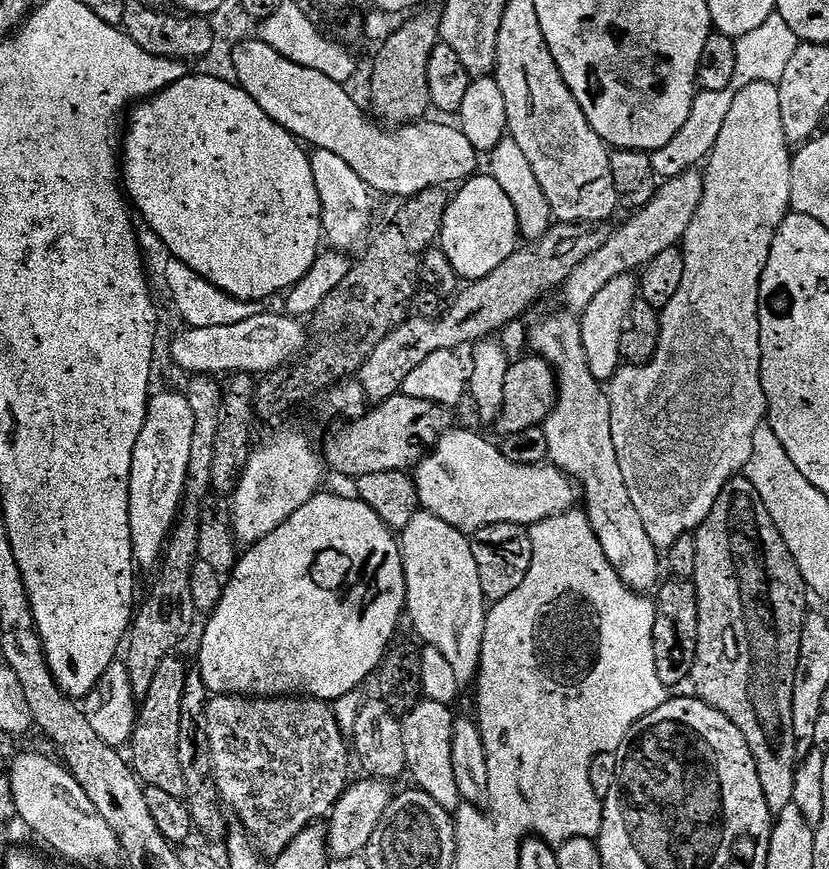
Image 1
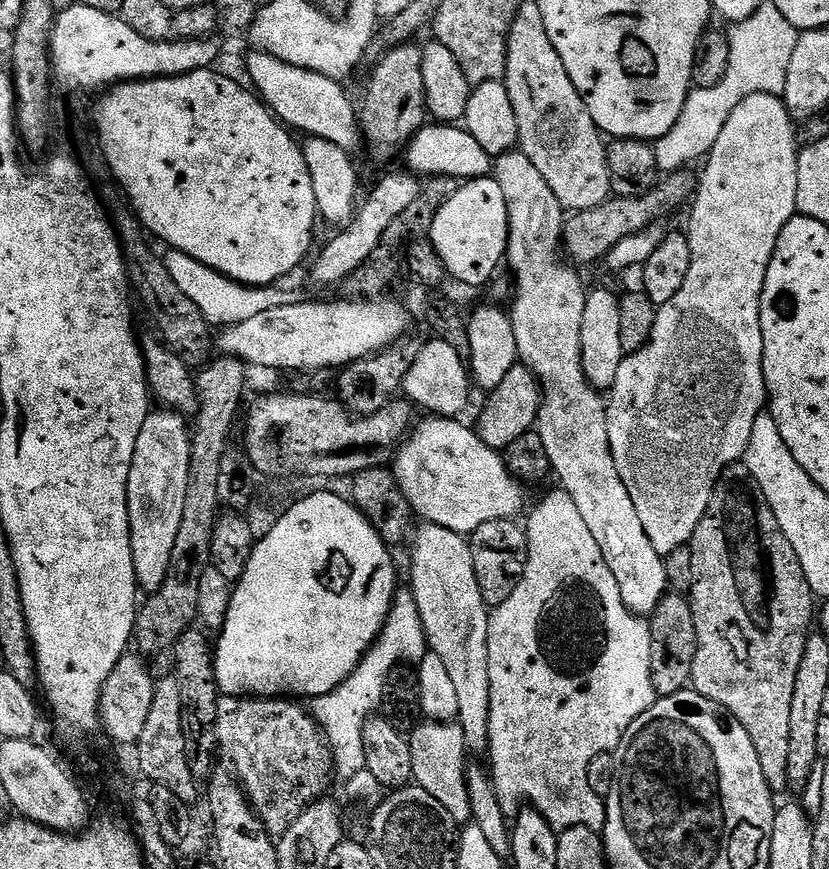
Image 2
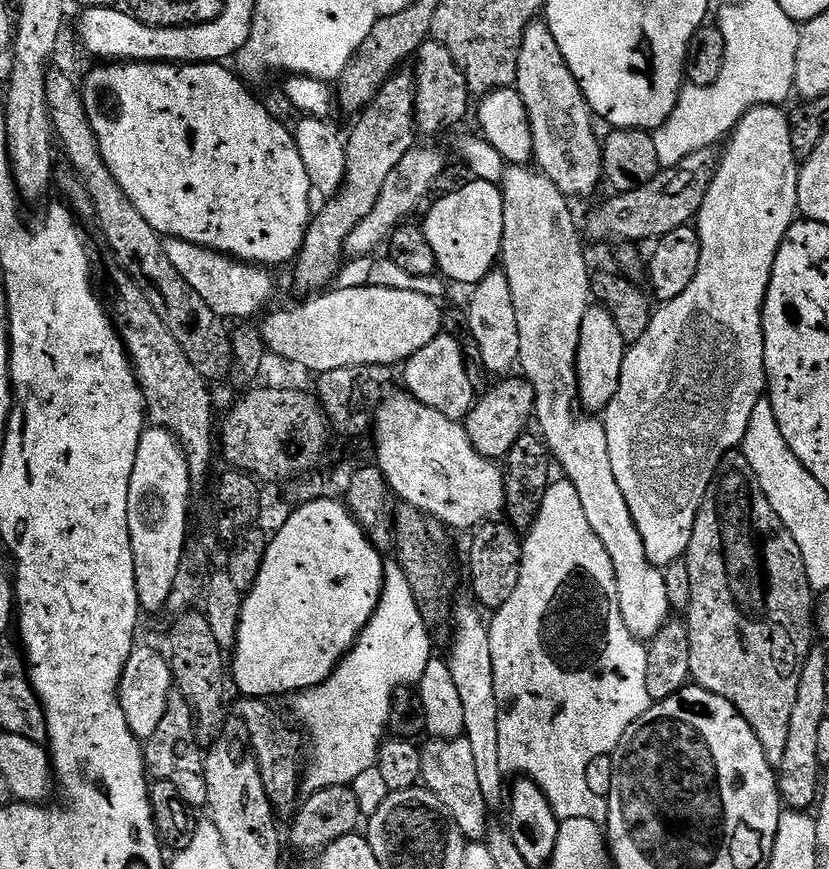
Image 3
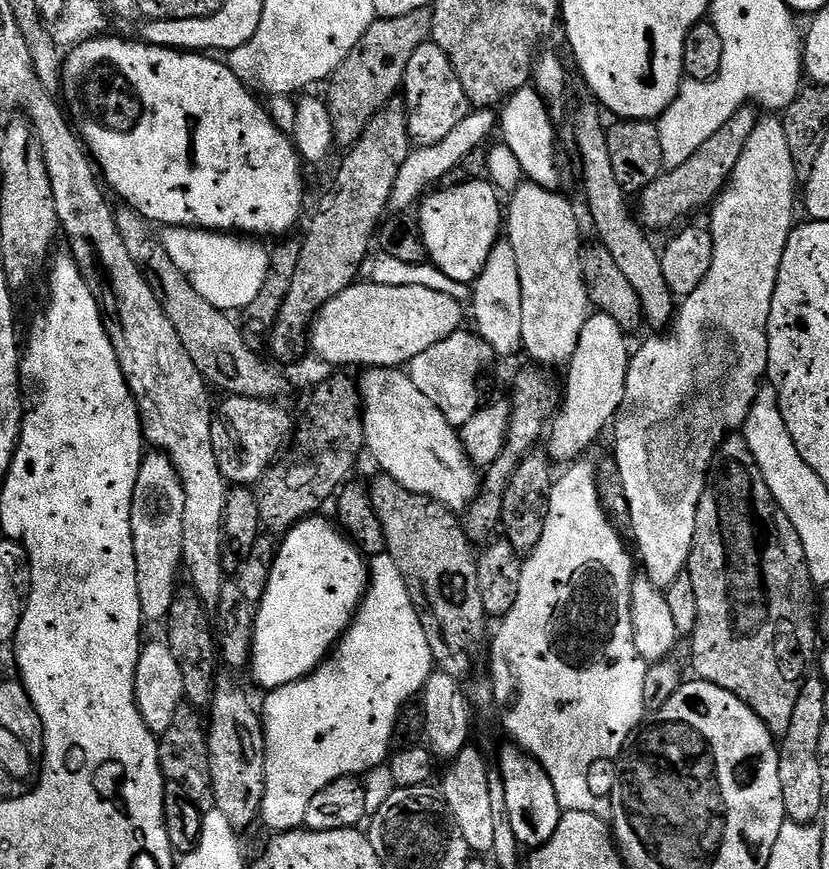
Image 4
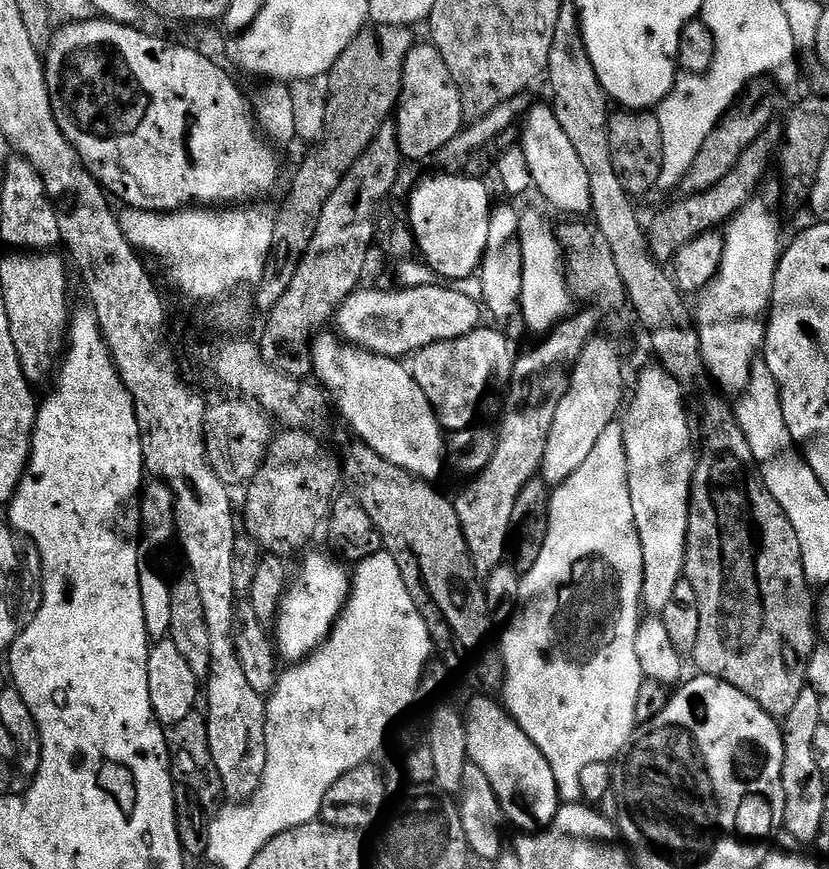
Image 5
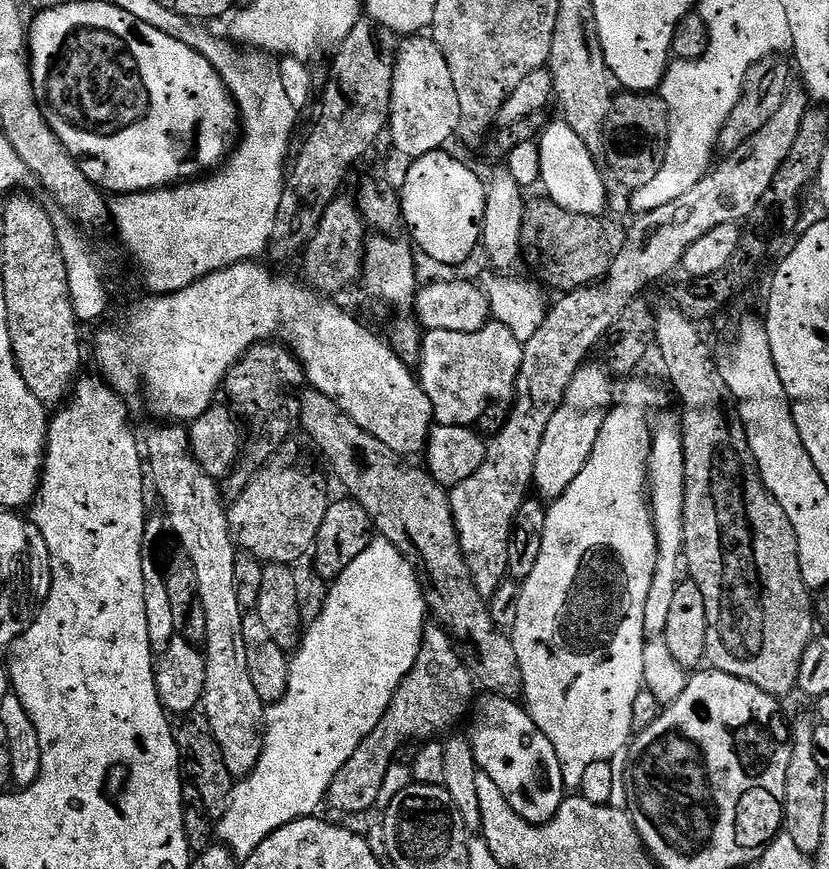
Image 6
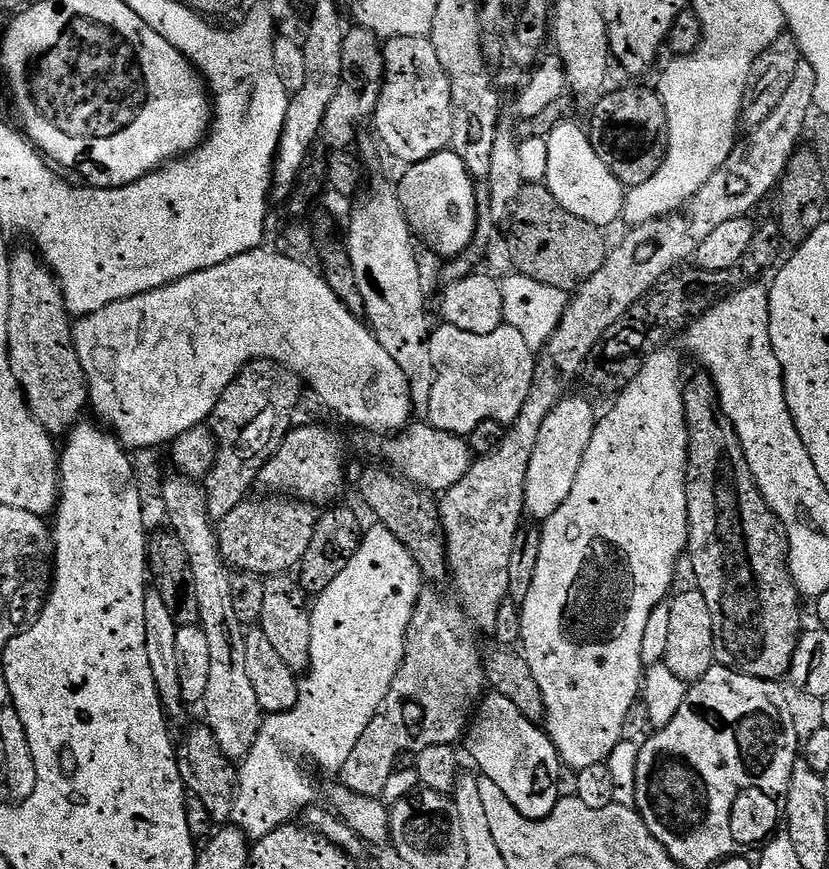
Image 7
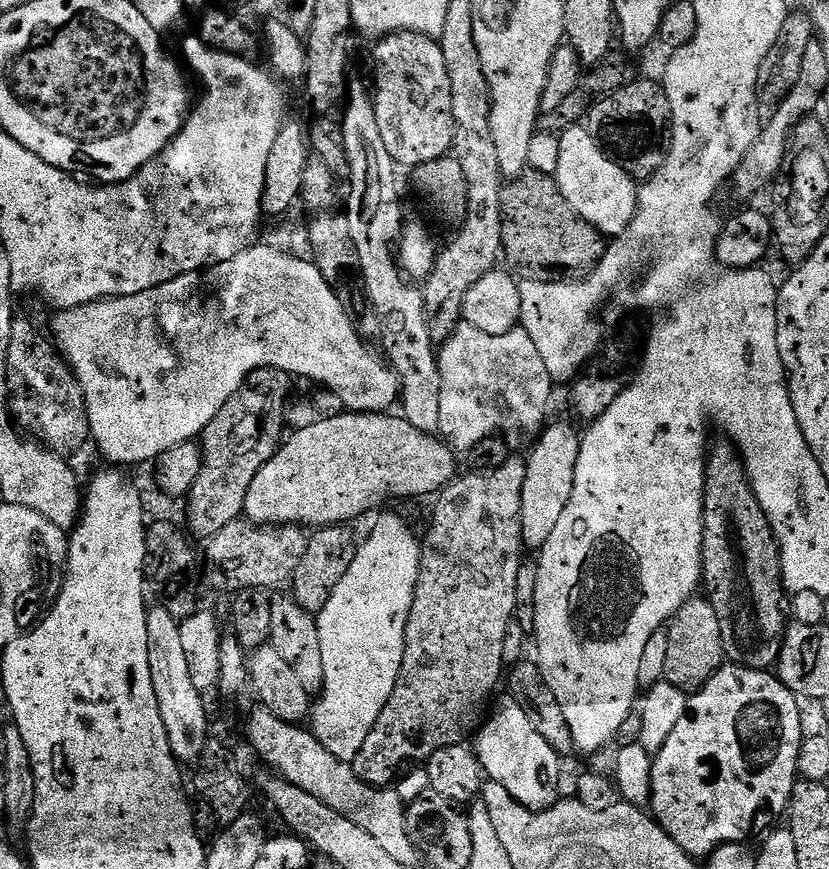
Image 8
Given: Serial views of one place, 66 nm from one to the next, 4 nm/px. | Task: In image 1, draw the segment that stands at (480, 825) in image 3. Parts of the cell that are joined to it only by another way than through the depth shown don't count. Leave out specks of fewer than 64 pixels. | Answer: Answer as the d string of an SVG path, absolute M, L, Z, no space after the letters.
M421 699L414 710L407 712L400 721L402 726L402 742L406 745L407 775L419 791L430 794L438 806L448 812L455 813L462 801L458 794L458 782L454 779L454 765L450 755L450 746L454 738L454 722L457 717L453 709L446 704L433 700Z

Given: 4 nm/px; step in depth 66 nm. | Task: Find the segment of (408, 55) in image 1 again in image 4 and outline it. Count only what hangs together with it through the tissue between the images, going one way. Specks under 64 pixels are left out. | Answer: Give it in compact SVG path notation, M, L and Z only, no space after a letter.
M393 98L370 118L366 130L356 144L347 149L344 161L332 180L332 189L320 200L308 233L302 236L298 254L298 270L290 282L290 294L282 302L282 310L270 333L270 348L276 356L303 357L309 343L310 318L330 298L342 294L351 284L357 283L360 263L369 259L368 247L373 247L374 237L389 211L388 199L394 178L410 151L408 115L403 99Z

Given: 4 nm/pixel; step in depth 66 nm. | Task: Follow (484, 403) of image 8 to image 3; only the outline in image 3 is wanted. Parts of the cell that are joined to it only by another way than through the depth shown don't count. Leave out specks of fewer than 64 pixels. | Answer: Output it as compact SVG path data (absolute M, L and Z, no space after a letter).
M441 334L434 338L418 354L414 354L403 365L404 384L409 396L418 402L438 410L438 414L446 414L446 418L463 421L471 410L477 396L471 389L470 381L466 376L466 366L460 349L459 339L455 335Z

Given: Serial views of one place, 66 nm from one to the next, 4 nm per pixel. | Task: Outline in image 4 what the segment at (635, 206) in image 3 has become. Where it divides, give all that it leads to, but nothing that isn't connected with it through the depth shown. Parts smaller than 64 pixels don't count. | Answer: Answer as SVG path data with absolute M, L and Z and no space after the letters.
M752 106L739 108L730 122L726 122L726 126L718 130L718 134L710 134L710 138L706 138L706 142L702 142L702 146L698 146L698 150L694 150L694 154L690 154L686 162L682 162L682 166L661 172L657 180L650 182L650 186L639 193L638 220L645 229L668 228L676 223L679 225L683 216L688 216L699 208L707 209L715 201L724 191L724 185L731 178L734 166L738 164L738 158L742 156L742 150L750 134L754 132L758 119L755 110L757 111Z

